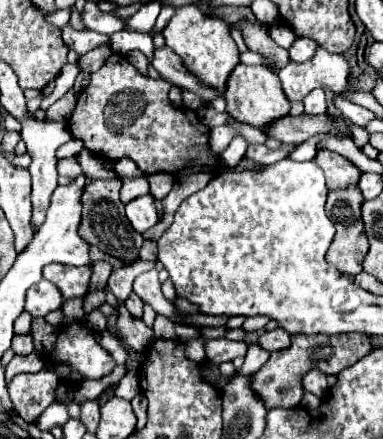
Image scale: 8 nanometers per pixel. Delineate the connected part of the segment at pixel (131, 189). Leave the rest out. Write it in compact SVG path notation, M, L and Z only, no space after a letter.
M133 177L133 179L123 179L123 187L121 187L121 201L129 203L131 199L139 197L139 195L147 195L149 193L149 181L143 177Z

